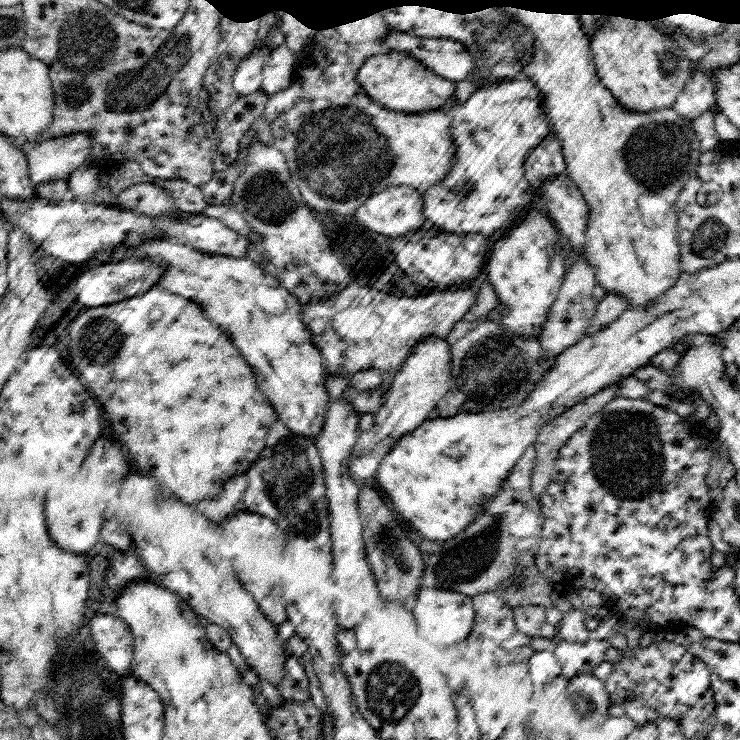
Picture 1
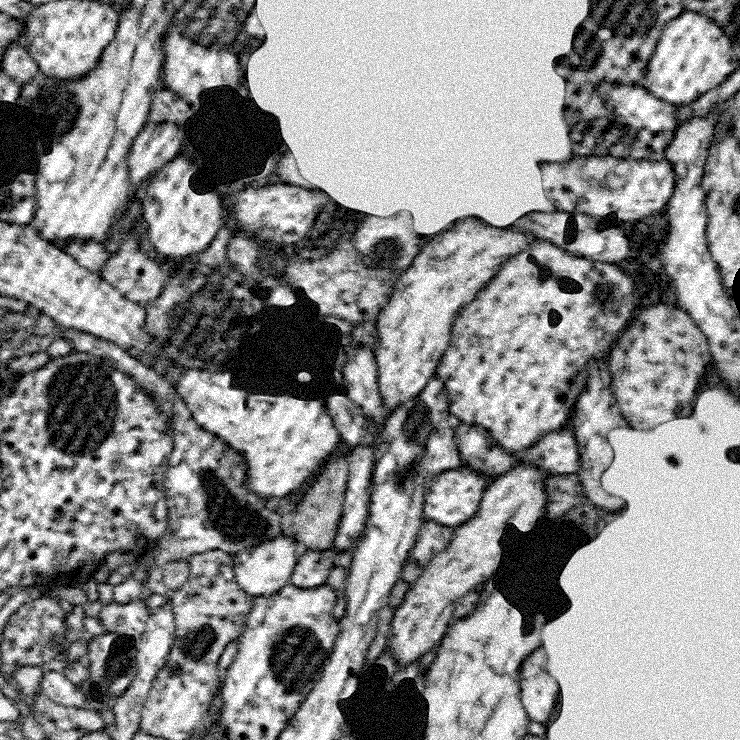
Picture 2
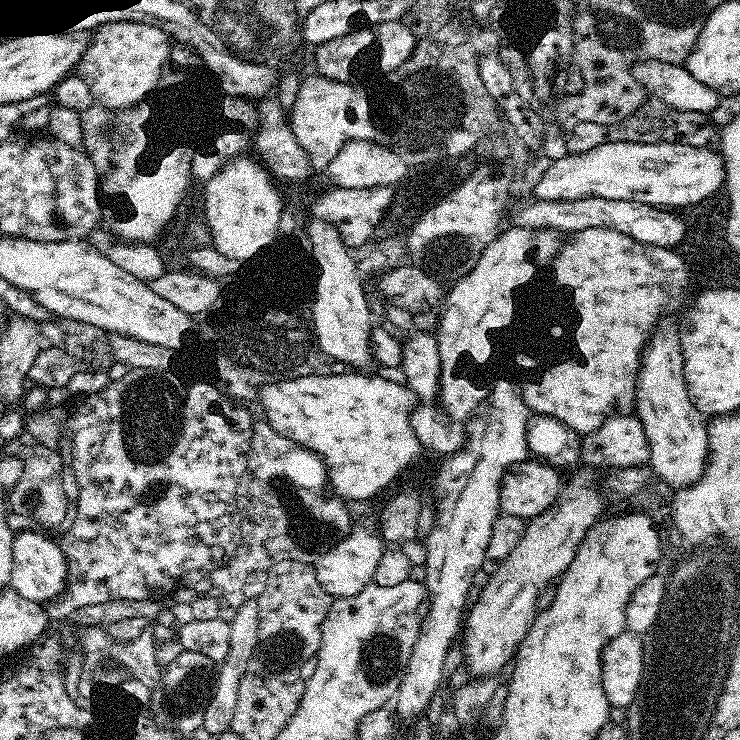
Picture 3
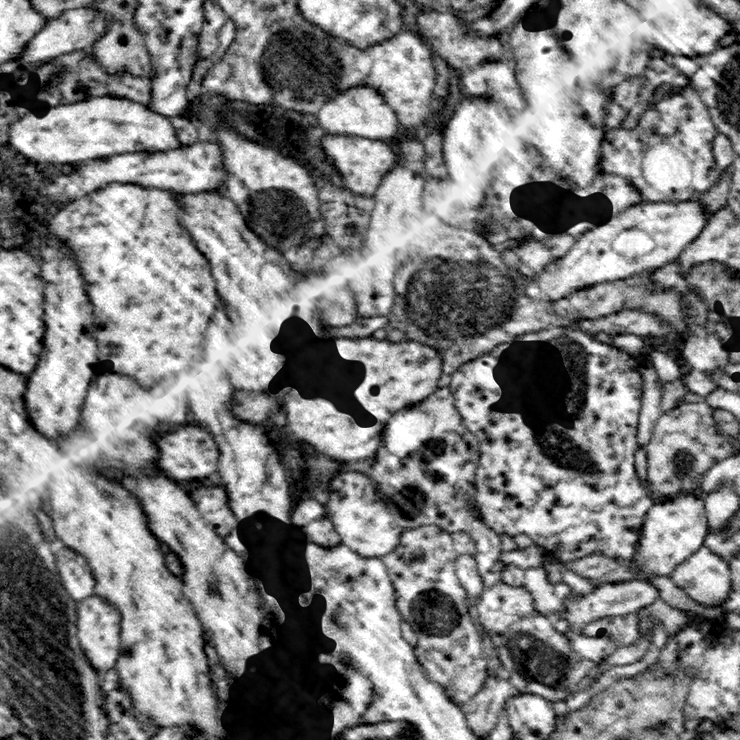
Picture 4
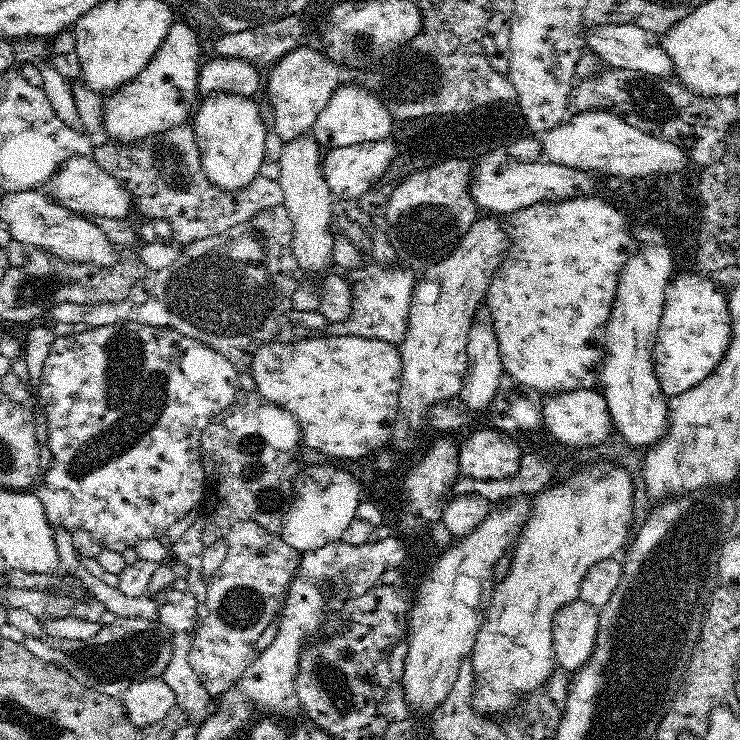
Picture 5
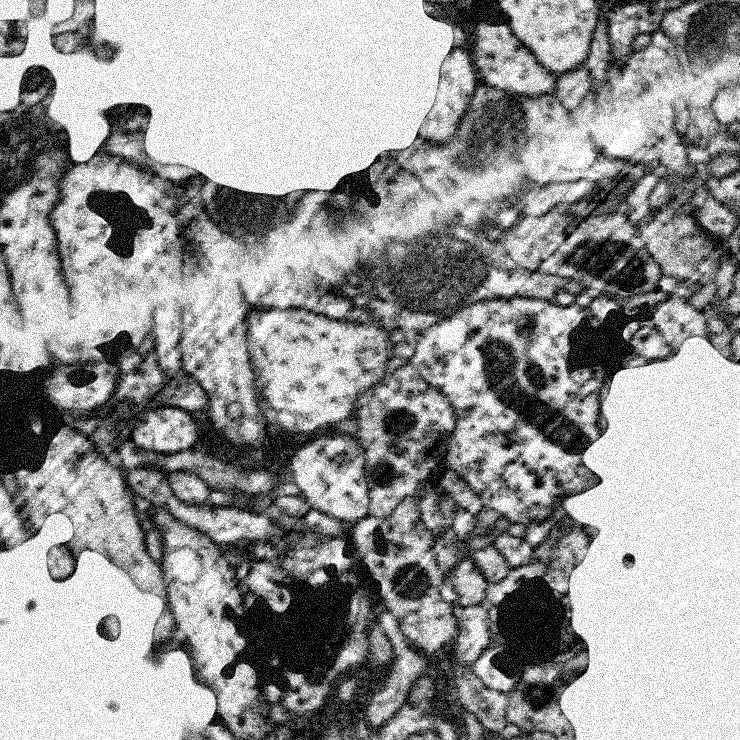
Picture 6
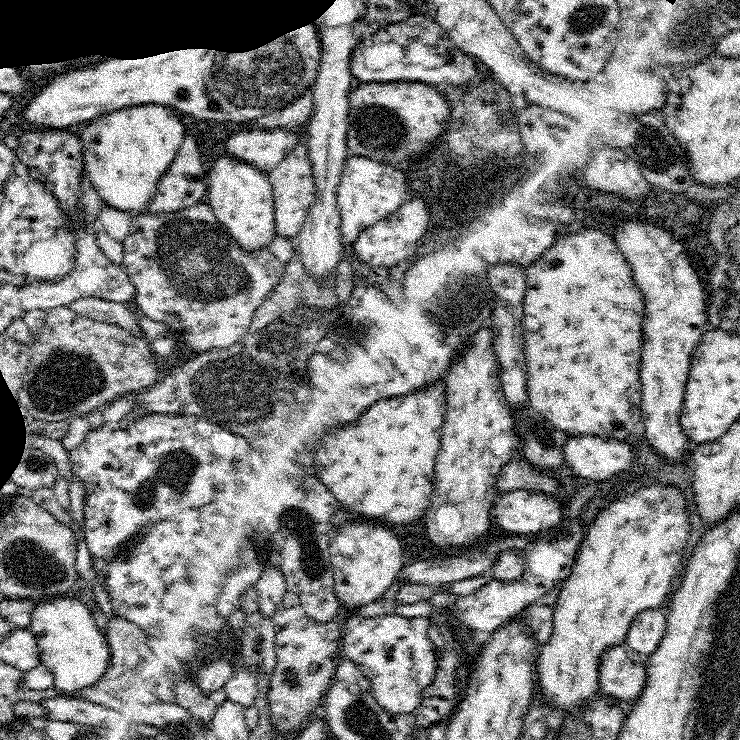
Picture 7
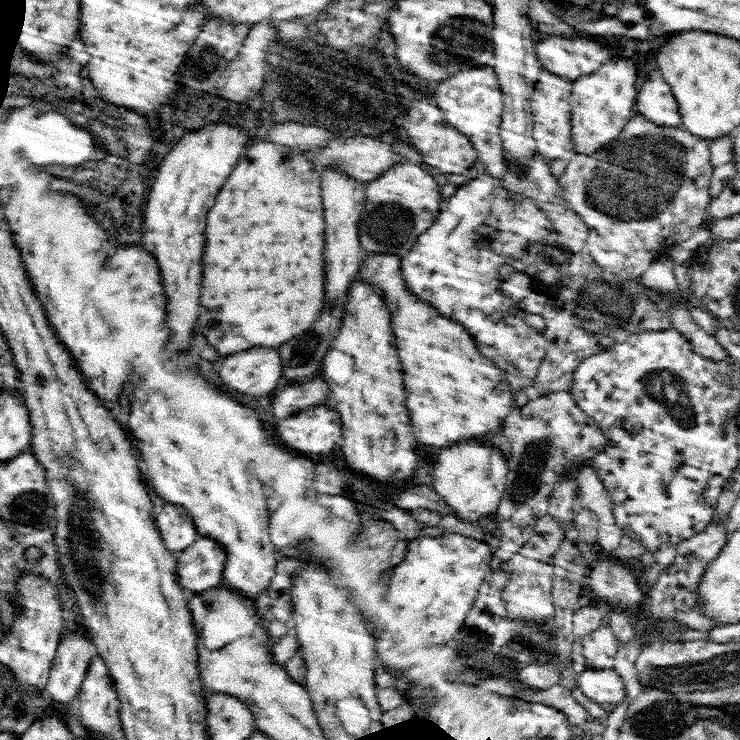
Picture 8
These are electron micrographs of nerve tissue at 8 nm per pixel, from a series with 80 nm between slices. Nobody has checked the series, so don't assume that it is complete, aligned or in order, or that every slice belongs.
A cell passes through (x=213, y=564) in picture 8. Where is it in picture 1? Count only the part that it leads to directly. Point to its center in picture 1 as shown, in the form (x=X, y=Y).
(x=141, y=717)

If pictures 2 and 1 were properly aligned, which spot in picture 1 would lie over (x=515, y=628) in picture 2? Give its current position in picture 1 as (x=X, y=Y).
(x=171, y=662)

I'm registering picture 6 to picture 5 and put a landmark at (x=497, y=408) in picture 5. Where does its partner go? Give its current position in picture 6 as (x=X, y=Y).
(x=153, y=385)

